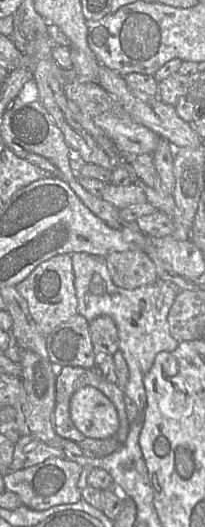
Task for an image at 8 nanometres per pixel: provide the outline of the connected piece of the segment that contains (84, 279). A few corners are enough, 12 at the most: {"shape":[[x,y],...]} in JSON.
{"shape":[[71,254],[78,314],[116,323],[129,368],[124,395],[146,418],[144,377],[174,351],[168,316],[179,290],[128,290],[106,257]]}

